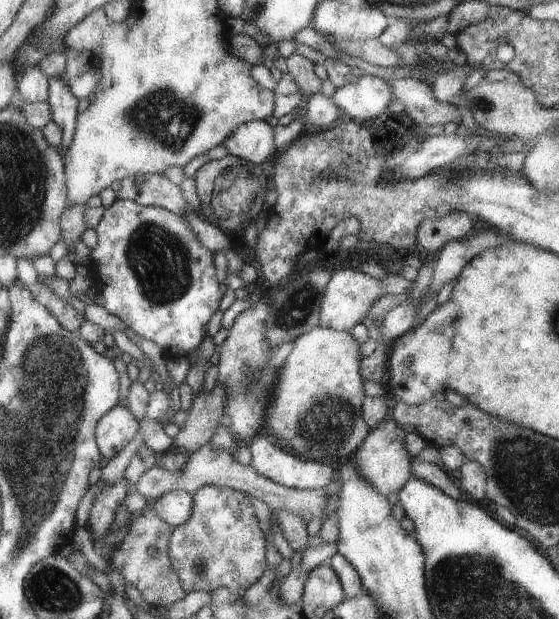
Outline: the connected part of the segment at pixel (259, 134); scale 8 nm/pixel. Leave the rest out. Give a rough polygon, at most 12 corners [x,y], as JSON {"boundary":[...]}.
{"boundary":[[255,120],[234,129],[221,145],[256,165],[276,153],[274,128]]}

